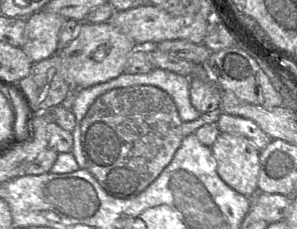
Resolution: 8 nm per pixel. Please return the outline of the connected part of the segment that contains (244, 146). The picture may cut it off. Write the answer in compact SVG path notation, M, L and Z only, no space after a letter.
M219 133L211 146L217 173L232 189L253 197L258 191L259 150L247 138Z

